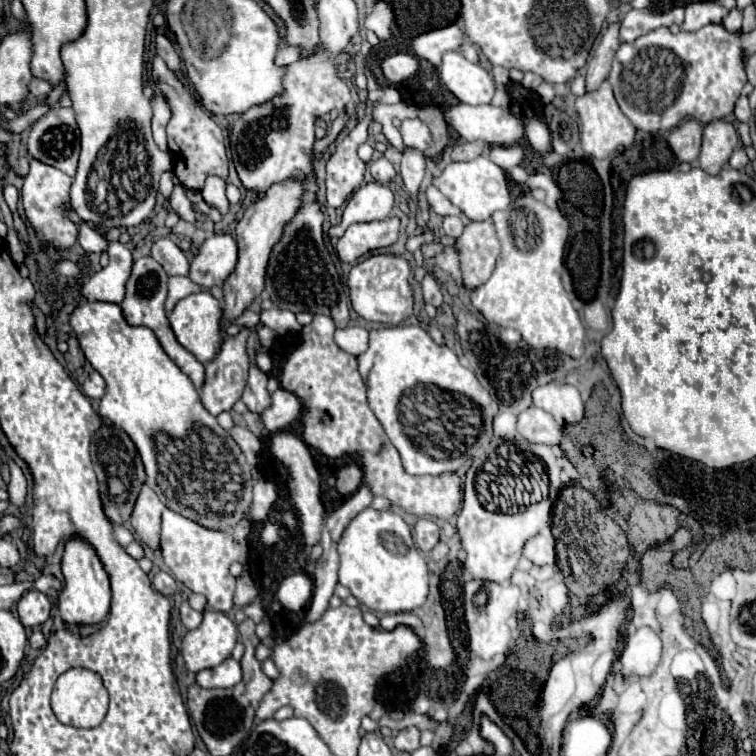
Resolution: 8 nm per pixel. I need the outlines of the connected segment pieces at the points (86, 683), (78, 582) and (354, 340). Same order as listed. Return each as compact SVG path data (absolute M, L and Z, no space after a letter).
M71 668L65 674L61 674L59 680L55 682L53 696L51 696L51 706L53 706L57 720L63 724L75 726L75 728L99 726L107 714L107 702L109 702L107 690L105 690L101 678L85 668Z
M71 538L65 542L65 552L61 558L61 568L65 576L65 586L59 594L59 616L65 624L99 624L107 612L111 602L111 590L109 590L109 576L95 556L95 550L83 542L81 538Z
M347 326L341 330L335 330L335 344L341 350L357 356L367 350L367 330L359 326Z

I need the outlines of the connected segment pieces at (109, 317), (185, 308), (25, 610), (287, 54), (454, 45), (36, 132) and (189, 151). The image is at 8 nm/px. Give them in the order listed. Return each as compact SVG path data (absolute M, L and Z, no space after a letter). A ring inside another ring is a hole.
M77 298L77 306L71 312L69 322L73 332L77 334L85 358L107 382L107 392L99 402L99 414L109 418L131 436L145 464L147 484L163 502L169 502L157 486L159 470L151 430L165 430L165 434L169 434L171 438L187 436L189 430L195 428L195 424L205 424L219 436L227 436L227 432L203 408L193 382L165 354L165 350L161 350L157 336L147 326L129 326L119 304L89 302L85 298Z
M211 292L189 294L187 298L179 300L173 312L169 314L169 324L171 324L171 330L175 332L177 342L185 350L189 350L201 364L207 364L221 346L223 332L219 328L219 320L221 320L221 302Z
M29 590L17 602L17 614L23 626L39 626L49 618L51 602L45 594L37 590Z
M283 46L283 48L277 52L275 62L281 64L281 66L289 66L289 64L295 62L299 56L301 56L301 46Z
M451 24L451 26L439 28L439 30L431 30L431 32L419 34L413 40L411 48L413 48L417 58L423 58L423 60L431 62L433 66L439 66L441 64L441 56L447 50L459 50L463 38L465 38L465 34L461 32L461 28Z
M51 108L33 124L27 146L33 158L75 176L79 158L79 128L73 108Z
M159 56L153 58L151 74L157 76L157 88L163 92L163 96L167 98L167 104L173 112L173 116L167 124L167 138L169 138L169 152L173 154L173 160L175 160L173 172L179 178L179 182L187 190L201 192L205 186L205 178L209 174L217 174L219 178L227 180L229 160L225 154L225 142L223 142L221 128L211 120L211 116L199 106L199 102L193 98L193 94L177 80L175 72L169 70L167 64ZM179 152L185 162L185 170L179 170Z

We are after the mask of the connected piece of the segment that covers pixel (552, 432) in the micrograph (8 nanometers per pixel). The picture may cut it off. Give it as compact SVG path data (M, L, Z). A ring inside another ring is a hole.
M527 408L519 414L517 420L517 432L519 436L523 436L527 442L533 444L547 444L547 446L555 446L561 440L563 434L563 426L557 424L553 420L551 414L547 414L541 408Z

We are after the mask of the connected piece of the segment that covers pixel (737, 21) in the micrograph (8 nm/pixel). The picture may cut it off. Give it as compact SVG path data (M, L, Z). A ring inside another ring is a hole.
M733 8L733 10L729 10L729 14L723 18L723 24L725 24L729 30L737 32L737 30L741 30L741 20L743 20L743 12L737 10L737 8Z

